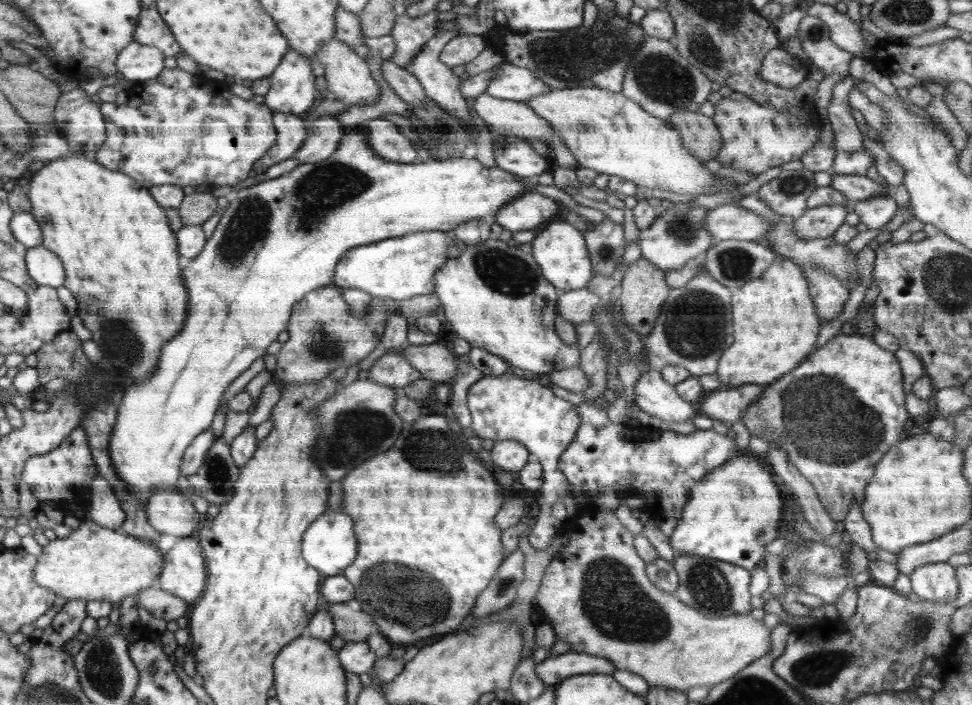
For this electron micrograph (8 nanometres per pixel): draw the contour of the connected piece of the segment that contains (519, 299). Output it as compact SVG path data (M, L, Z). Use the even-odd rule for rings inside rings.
M491 236L476 245L466 244L458 257L444 261L441 270L435 272L433 282L433 293L440 299L445 321L471 347L498 355L506 359L509 366L530 370L536 376L564 367L580 366L580 348L577 344L566 345L555 332L557 289L542 277L533 254L523 252L518 244L492 239Z

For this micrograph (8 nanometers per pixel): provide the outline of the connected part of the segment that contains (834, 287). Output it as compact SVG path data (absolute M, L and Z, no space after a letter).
M805 266L802 271L807 281L810 299L815 305L816 315L820 321L833 321L842 313L849 290L824 268Z

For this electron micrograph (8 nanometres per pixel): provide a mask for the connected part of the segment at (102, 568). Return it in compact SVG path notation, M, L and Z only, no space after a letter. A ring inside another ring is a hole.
M86 511L84 516L78 529L70 536L55 538L42 548L34 574L37 582L68 600L82 598L88 602L108 600L112 603L132 595L136 597L139 622L148 626L151 631L164 632L167 621L152 616L140 606L138 600L138 593L142 592L142 589L157 584L164 565L164 555L160 549L145 539L134 538L126 533L120 534L116 529L98 525L88 517Z

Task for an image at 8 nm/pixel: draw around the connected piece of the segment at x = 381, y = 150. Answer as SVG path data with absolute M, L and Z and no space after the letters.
M378 117L366 121L364 126L366 126L366 137L368 137L370 150L378 153L382 159L412 163L412 160L418 157L414 144L392 121Z

